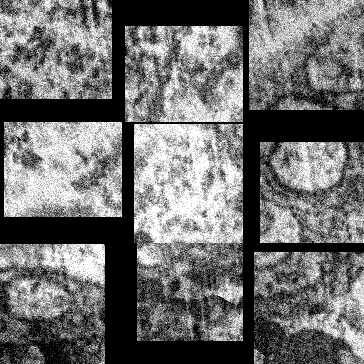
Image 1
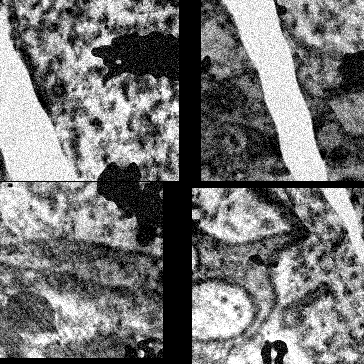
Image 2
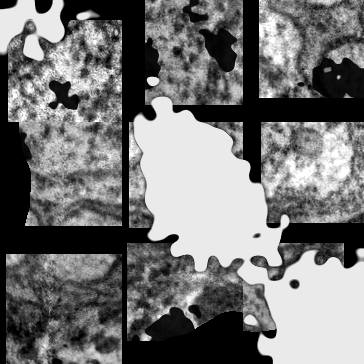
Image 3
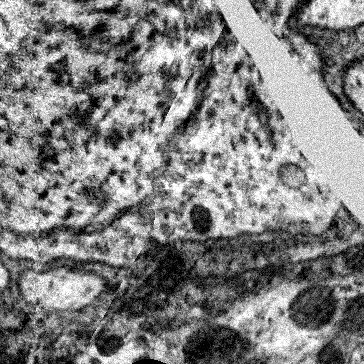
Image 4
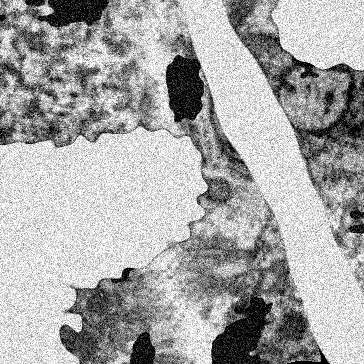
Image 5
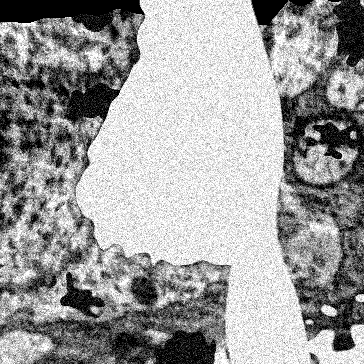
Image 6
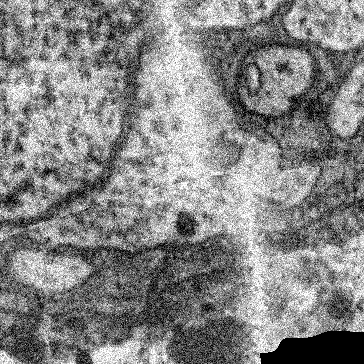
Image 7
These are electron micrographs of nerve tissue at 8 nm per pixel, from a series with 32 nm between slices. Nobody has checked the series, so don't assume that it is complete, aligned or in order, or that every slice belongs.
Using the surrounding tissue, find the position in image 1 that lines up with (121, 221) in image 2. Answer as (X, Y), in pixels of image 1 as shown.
(169, 236)

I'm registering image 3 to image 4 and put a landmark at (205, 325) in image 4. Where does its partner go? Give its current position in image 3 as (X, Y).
(213, 285)

